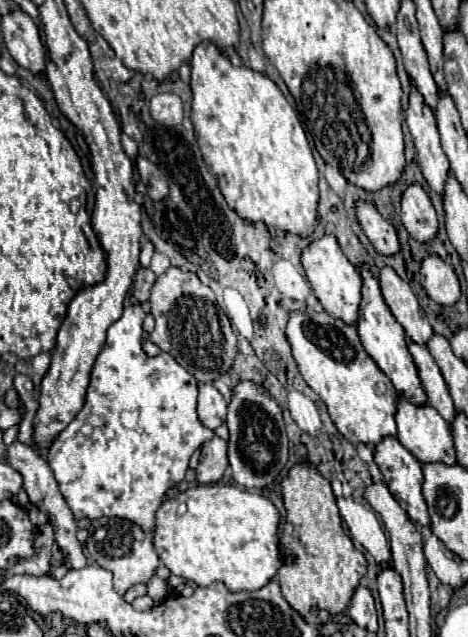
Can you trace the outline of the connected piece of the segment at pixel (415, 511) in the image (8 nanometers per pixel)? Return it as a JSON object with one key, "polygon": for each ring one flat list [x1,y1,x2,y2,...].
{"polygon":[[384,438,376,448,374,448,374,462,378,464,386,486,390,488,392,496,398,500,398,504,408,512,412,522,418,522,422,526,430,526,430,516,426,508,426,500,422,496,422,464,396,440,396,438]]}

